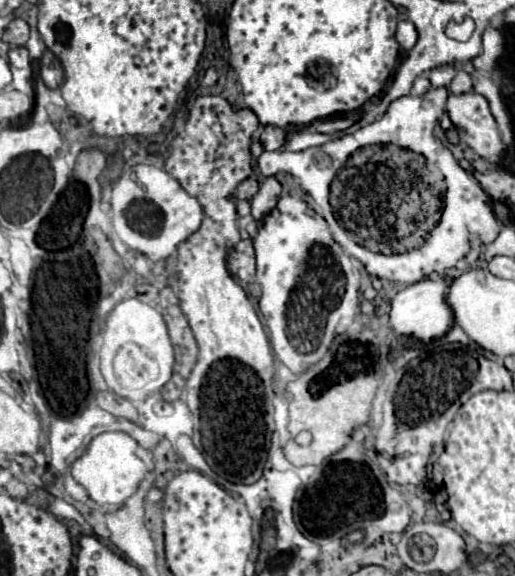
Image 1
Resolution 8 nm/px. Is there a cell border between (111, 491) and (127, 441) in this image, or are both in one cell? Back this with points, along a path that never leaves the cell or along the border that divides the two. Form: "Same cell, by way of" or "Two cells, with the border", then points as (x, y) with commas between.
Same cell, by way of (118, 466)

